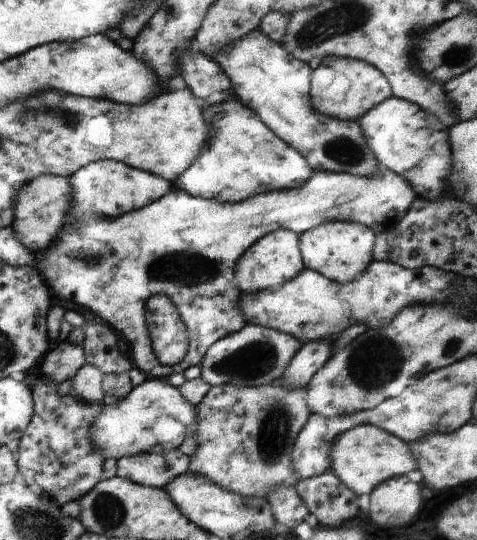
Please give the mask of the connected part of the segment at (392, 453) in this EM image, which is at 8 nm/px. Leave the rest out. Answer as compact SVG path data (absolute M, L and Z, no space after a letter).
M359 425L342 433L331 448L331 472L358 495L371 494L386 480L417 469L409 444L374 425Z

